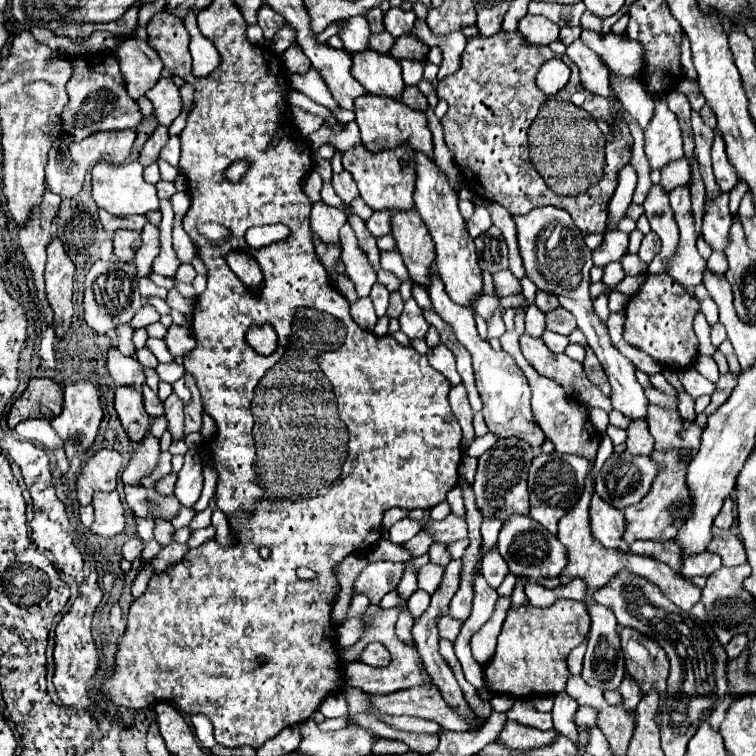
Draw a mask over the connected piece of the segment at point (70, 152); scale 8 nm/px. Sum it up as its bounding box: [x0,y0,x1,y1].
[47,130,135,198]

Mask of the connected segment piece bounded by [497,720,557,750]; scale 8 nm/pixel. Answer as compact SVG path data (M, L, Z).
M507 720L497 740L515 750L529 750L529 748L539 748L549 744L555 736L557 736L555 730L541 732L535 728L523 728L523 724L513 724L513 720Z

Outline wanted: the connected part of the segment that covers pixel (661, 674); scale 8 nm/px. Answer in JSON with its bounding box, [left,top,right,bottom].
[619,628,669,702]

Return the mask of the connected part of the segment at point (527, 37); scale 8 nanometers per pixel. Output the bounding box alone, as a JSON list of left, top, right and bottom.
[519,16,559,46]

